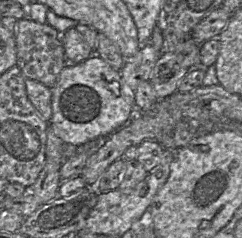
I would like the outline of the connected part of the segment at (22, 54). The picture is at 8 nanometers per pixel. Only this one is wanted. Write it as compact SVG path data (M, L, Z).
M29 17L17 21L16 33L17 63L26 78L34 79L52 88L67 65L61 40L61 33L48 23L38 23Z

